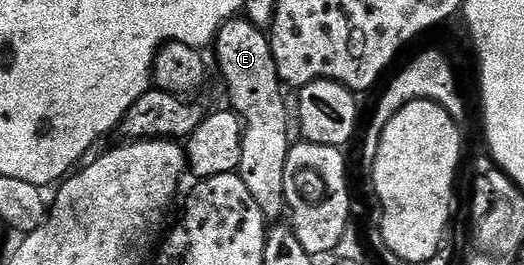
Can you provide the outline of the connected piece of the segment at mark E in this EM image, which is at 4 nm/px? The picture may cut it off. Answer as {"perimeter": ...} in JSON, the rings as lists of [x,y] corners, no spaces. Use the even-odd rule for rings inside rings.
{"perimeter":[[[236,17],[231,19],[225,25],[221,25],[221,29],[215,35],[215,42],[213,44],[213,52],[215,51],[215,59],[219,62],[219,71],[223,74],[223,83],[227,86],[227,95],[231,98],[229,103],[230,110],[234,111],[243,121],[243,141],[241,143],[241,165],[237,174],[241,177],[241,181],[245,181],[245,186],[249,188],[249,194],[252,195],[253,201],[257,201],[257,205],[261,205],[261,213],[264,219],[268,221],[279,221],[284,218],[287,211],[287,202],[285,201],[285,157],[289,157],[289,149],[293,145],[293,138],[287,132],[287,103],[283,100],[283,91],[285,92],[284,84],[279,81],[279,74],[277,73],[277,65],[273,57],[273,49],[271,48],[271,41],[268,32],[262,27],[254,27],[246,17]]]}

